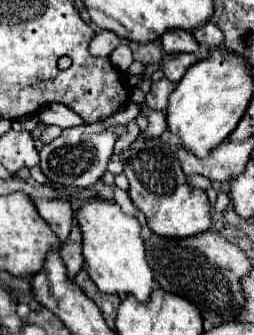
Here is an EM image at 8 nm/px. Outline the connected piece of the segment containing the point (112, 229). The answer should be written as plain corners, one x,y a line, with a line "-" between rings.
91,198
81,208
75,210
75,220
83,234
83,268
105,294
133,294
137,300
145,302
157,288
153,272
145,262
145,246
141,238
141,226
135,216
121,212
113,200

